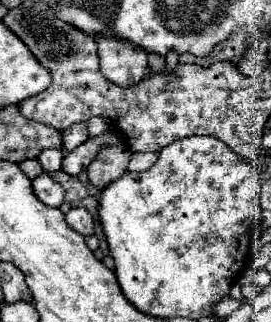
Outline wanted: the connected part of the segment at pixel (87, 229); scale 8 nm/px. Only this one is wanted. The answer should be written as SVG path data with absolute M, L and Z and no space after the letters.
M82 207L70 209L70 211L66 213L66 223L68 223L74 231L78 231L80 235L84 235L84 237L94 233L94 219L92 219L92 215L90 215L86 209L82 209Z

